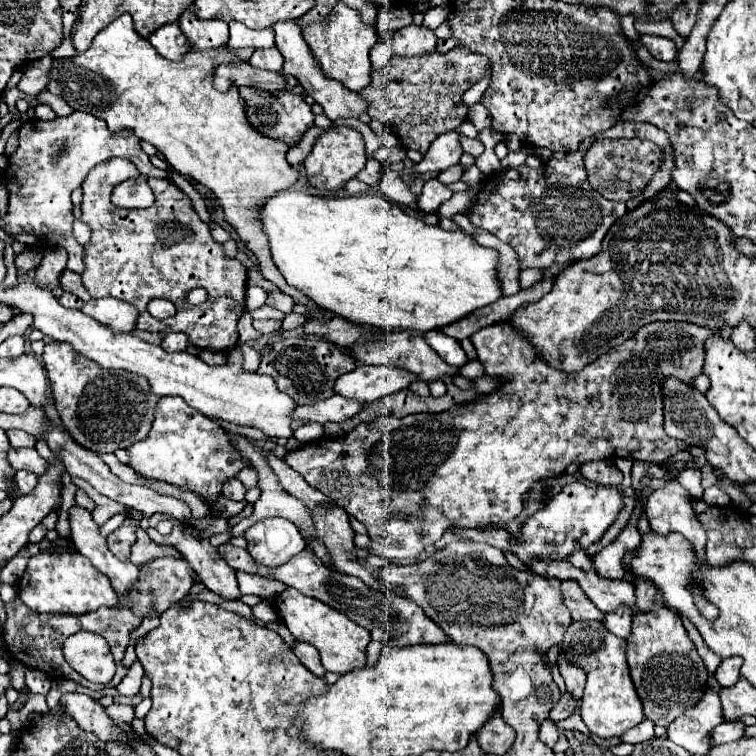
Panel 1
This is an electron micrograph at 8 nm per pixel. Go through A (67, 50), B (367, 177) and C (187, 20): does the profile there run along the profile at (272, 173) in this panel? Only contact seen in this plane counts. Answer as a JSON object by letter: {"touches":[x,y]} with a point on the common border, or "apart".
{"A":{"touches":[64,57]},"B":"apart","C":{"touches":[208,48]}}

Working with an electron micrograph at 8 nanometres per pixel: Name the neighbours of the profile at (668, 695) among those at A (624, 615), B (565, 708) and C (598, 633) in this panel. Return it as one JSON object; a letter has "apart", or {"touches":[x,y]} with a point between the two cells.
{"A":{"touches":[630,627]},"B":"apart","C":{"touches":[632,680]}}

